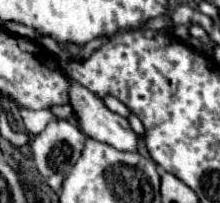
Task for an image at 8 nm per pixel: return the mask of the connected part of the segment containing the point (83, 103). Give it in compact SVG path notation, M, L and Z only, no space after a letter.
M71 80L69 96L79 126L87 136L123 152L137 152L137 134L131 130L127 118L107 110L93 92L75 80Z

